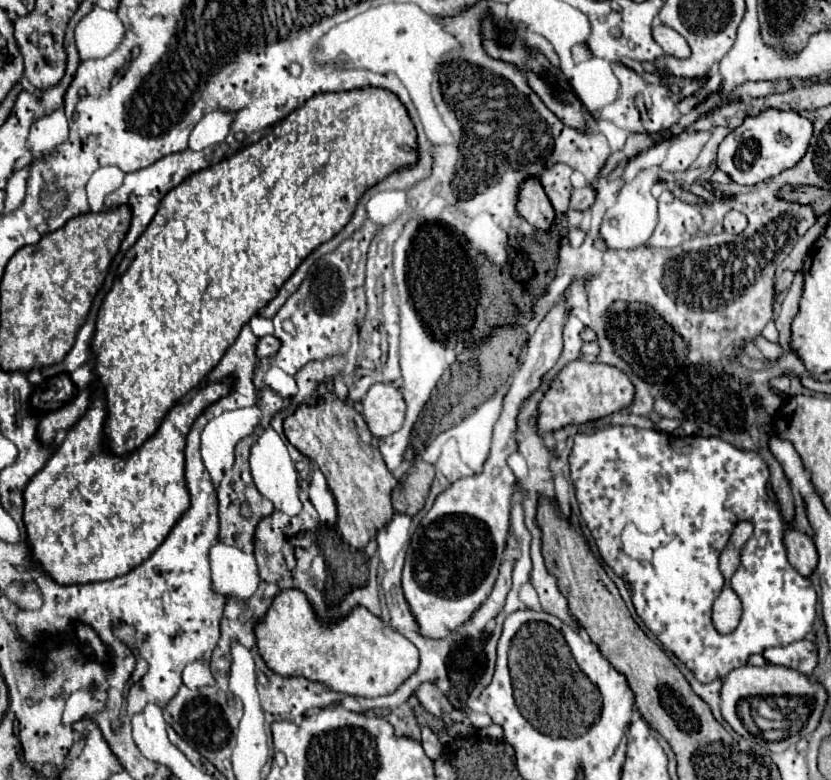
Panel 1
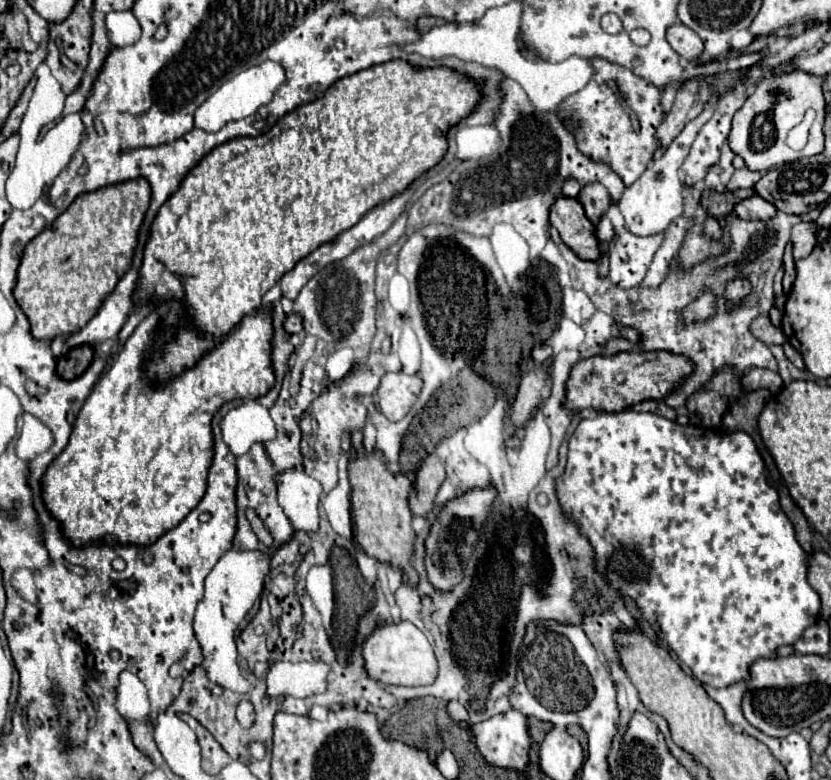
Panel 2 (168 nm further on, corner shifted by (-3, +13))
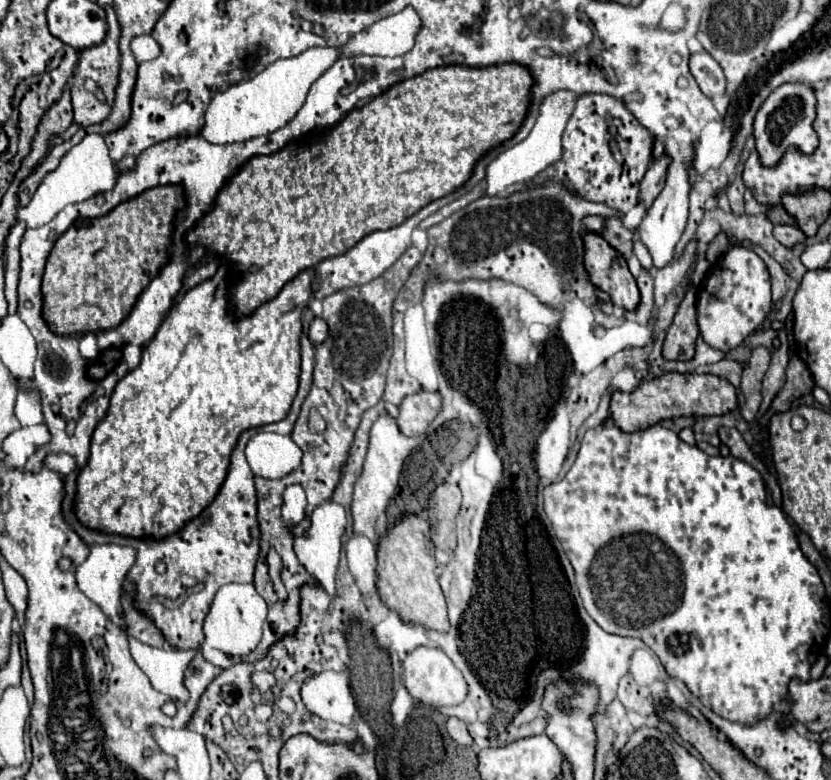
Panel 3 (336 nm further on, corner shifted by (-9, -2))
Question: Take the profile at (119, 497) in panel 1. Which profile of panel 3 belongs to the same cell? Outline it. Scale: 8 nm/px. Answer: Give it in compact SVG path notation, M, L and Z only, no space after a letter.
M220 266L218 272L210 280L204 280L204 282L196 284L192 290L188 290L184 294L184 298L180 298L170 308L170 312L164 318L164 322L160 324L158 332L154 334L154 338L144 348L138 368L130 370L116 384L114 392L110 396L110 406L108 406L106 416L94 428L92 442L90 442L88 464L78 472L78 478L76 478L74 514L76 514L76 518L80 520L82 526L86 526L90 530L104 532L104 534L118 534L118 536L128 536L128 538L154 536L156 540L160 540L160 538L166 538L166 536L172 536L172 534L180 532L194 516L198 516L204 508L208 508L212 504L214 496L218 494L218 490L220 490L220 486L222 486L222 482L226 478L226 470L228 470L228 464L230 464L230 454L232 454L232 448L234 448L240 432L248 430L248 428L264 426L264 424L270 424L270 422L278 422L278 420L286 418L286 414L288 414L288 410L292 406L292 400L294 400L296 390L298 390L298 376L300 376L300 332L302 332L300 316L302 316L302 310L306 308L308 300L312 298L312 280L314 280L314 270L306 270L298 278L288 282L278 292L276 298L264 302L252 316L232 318L232 314L228 312L228 296L226 296L228 268Z

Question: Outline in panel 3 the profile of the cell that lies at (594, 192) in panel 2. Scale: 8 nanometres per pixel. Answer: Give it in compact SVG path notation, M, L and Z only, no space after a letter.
M606 218L602 228L602 238L616 248L624 258L632 256L632 230L628 230L620 218Z

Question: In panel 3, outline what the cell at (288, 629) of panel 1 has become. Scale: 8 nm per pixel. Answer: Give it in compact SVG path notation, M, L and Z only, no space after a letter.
M418 646L402 660L402 684L410 692L410 696L426 706L454 706L466 698L466 682L460 670L452 664L452 660L438 648Z

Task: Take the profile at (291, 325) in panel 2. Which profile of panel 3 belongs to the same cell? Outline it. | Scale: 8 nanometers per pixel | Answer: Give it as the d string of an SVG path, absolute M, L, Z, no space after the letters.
M314 318L312 324L310 324L310 328L308 328L308 336L310 336L310 342L322 344L324 338L328 336L328 326L326 326L326 322L324 322L322 318Z

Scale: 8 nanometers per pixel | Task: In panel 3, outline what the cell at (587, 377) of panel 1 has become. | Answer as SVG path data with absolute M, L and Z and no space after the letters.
M666 372L658 378L642 382L636 390L622 392L616 390L610 400L610 418L622 432L638 432L660 420L678 416L720 416L736 408L736 388L714 374L680 374Z

